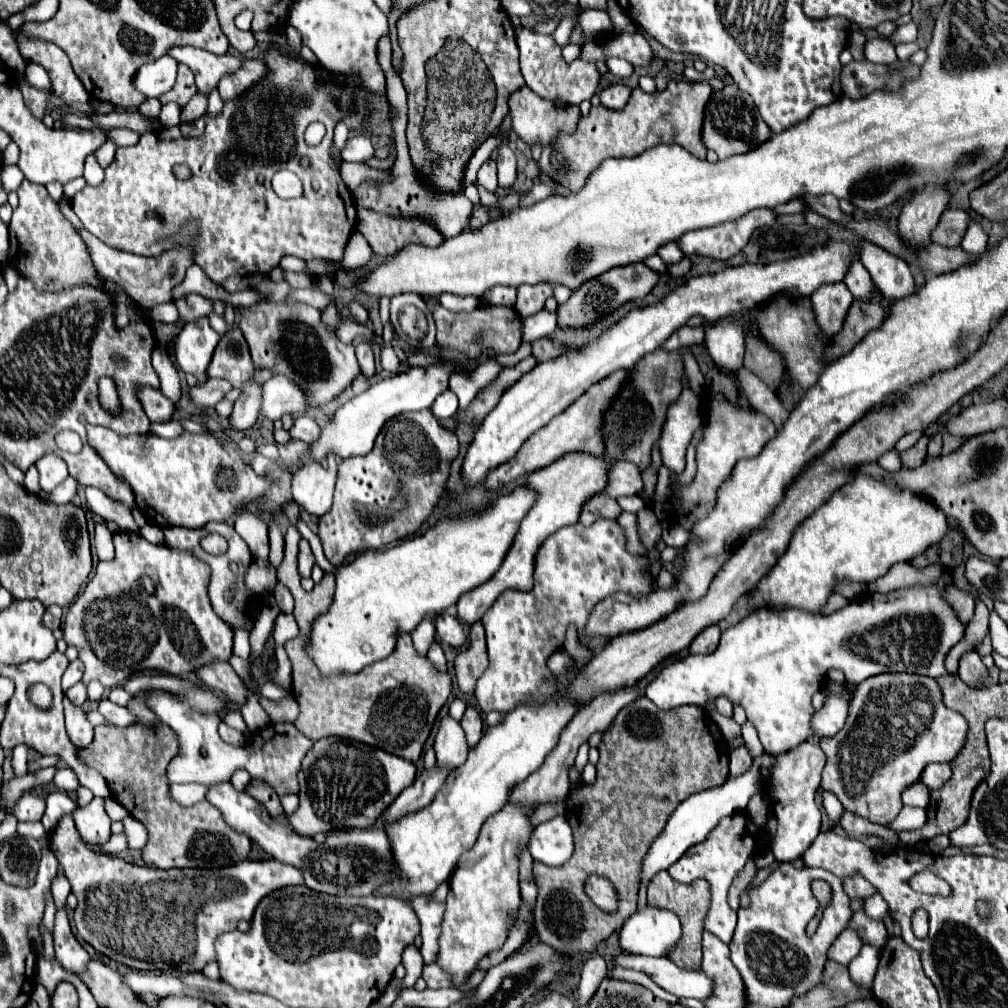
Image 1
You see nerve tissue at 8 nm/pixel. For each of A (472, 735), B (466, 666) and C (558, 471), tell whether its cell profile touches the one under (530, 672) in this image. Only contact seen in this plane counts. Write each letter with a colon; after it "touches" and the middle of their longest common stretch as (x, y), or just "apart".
A: touches (479, 710)
B: touches (486, 654)
C: touches (534, 570)

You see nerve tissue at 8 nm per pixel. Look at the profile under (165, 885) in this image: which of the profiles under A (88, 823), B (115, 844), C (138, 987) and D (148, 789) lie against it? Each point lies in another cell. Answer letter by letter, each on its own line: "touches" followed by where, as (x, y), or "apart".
A: touches (79, 833)
B: touches (105, 853)
C: touches (154, 970)
D: touches (196, 867)

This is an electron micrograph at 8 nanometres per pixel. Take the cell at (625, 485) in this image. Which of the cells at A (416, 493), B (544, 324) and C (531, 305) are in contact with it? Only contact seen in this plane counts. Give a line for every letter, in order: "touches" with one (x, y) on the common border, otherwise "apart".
A: apart
B: apart
C: apart

